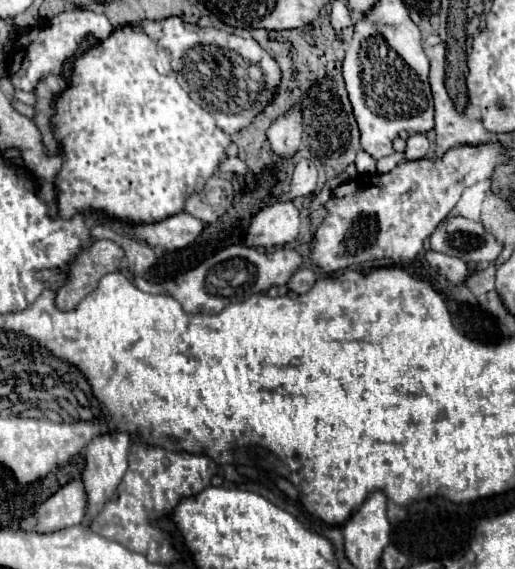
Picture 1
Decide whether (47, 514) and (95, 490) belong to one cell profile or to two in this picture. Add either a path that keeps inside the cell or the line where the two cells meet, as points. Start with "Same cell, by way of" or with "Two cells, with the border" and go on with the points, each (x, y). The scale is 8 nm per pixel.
Two cells, with the border (81, 479), (84, 481), (84, 486), (86, 489), (86, 523)

